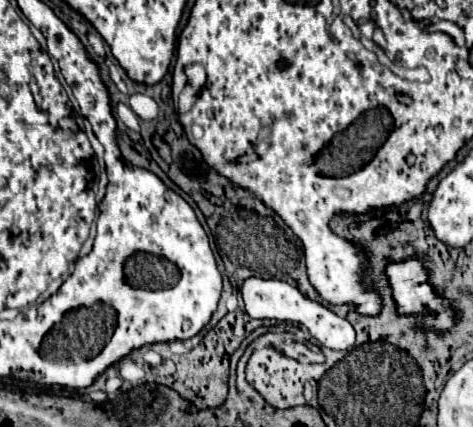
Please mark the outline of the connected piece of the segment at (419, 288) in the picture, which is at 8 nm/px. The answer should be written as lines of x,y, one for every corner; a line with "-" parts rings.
412,258
408,262
402,262
402,264
396,264
396,262
390,262
388,268
388,278
390,278
390,284
394,288
394,300
398,304
398,312
400,314
418,314
424,322
424,328
426,330
432,330
432,328
440,328
440,330
448,330
452,326
452,320
454,318
454,308
450,306
450,302
442,296
438,296
434,292
434,288
428,284
428,270
424,268
422,264
422,258

